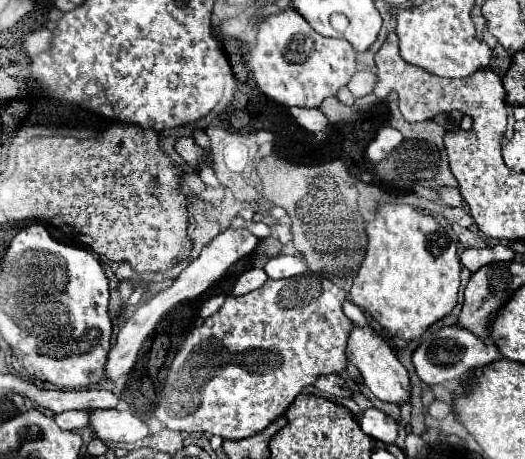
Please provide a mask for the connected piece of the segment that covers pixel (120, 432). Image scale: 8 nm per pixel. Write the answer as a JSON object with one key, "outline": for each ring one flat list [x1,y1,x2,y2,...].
{"outline":[[94,409,90,413,90,429,104,443,130,443,150,435,148,425,140,417,118,409]]}

